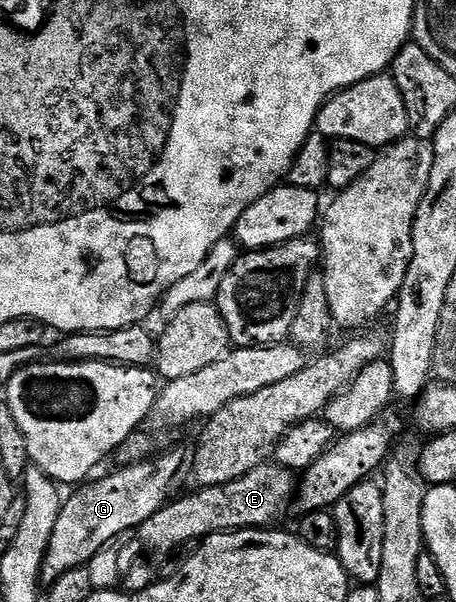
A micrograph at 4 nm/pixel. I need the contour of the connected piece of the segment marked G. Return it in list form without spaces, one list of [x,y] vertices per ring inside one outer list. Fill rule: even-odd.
[[[181,451],[159,455],[142,459],[140,463],[118,466],[118,471],[78,486],[74,490],[77,492],[62,502],[59,521],[55,521],[55,533],[51,533],[51,545],[47,547],[47,557],[43,559],[42,584],[51,585],[63,577],[63,573],[85,567],[91,557],[110,543],[120,540],[120,535],[128,531],[136,532],[159,508],[170,502],[174,494],[173,482],[180,477],[184,467],[186,470],[187,455]]]

